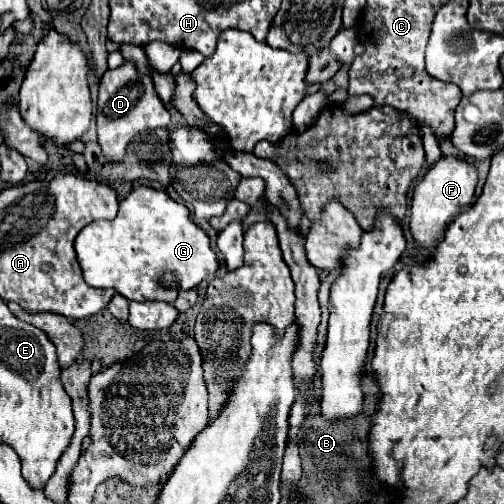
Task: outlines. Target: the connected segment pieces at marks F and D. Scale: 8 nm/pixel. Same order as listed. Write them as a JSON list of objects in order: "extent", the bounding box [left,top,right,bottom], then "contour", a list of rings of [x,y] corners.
[{"extent":[411,155,477,247],"contour":[[[441,155],[437,163],[433,163],[423,179],[417,181],[413,191],[413,203],[411,203],[411,235],[421,247],[433,247],[439,237],[443,235],[447,221],[451,221],[455,215],[469,209],[473,204],[473,195],[477,187],[477,169],[475,165],[455,157],[455,155]]]},{"extent":[97,61,169,161],"contour":[[[125,61],[113,71],[105,71],[99,85],[99,103],[97,103],[97,133],[103,155],[111,161],[119,161],[125,155],[129,141],[145,131],[169,125],[169,111],[155,95],[153,79],[137,71],[135,63]]]}]

